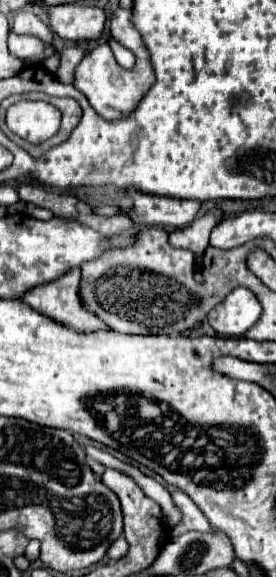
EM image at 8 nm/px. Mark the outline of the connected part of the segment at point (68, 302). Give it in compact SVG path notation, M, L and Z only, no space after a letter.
M70 268L68 272L64 272L60 278L52 280L52 282L46 282L46 284L40 284L40 286L34 286L30 288L28 292L24 292L22 298L18 298L20 302L24 302L26 306L30 306L32 310L48 316L50 320L66 326L66 328L72 328L76 332L82 332L82 334L88 334L88 332L98 332L98 330L110 330L98 316L94 314L88 314L84 308L82 308L82 302L80 302L80 294L78 294L78 282L80 282L80 268Z

